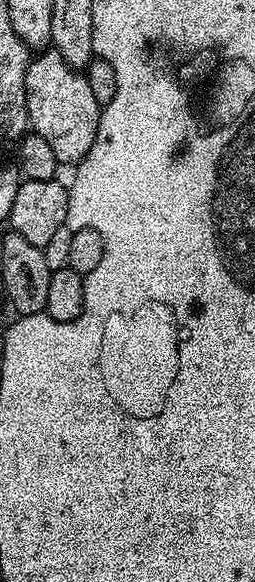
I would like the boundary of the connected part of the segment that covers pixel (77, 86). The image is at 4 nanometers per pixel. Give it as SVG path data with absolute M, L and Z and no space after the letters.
M51 47L31 60L24 75L24 91L29 128L48 139L58 162L63 166L73 166L86 158L98 134L103 106L98 104L96 95L92 95L85 72L72 68L58 50Z

